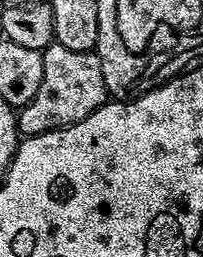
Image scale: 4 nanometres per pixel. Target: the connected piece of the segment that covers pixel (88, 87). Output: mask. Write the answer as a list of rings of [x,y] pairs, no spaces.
[[[56,42],[42,51],[43,82],[30,104],[18,111],[18,131],[25,136],[37,136],[53,129],[66,128],[87,118],[109,98],[97,54],[70,50]]]

